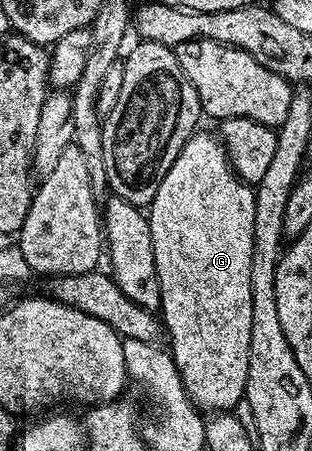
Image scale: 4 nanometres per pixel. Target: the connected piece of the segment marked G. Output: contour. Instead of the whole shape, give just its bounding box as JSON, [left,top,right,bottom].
[148,132,256,412]

